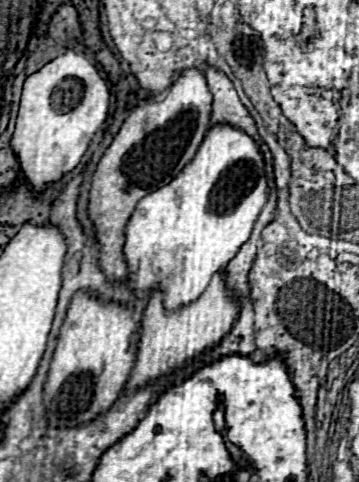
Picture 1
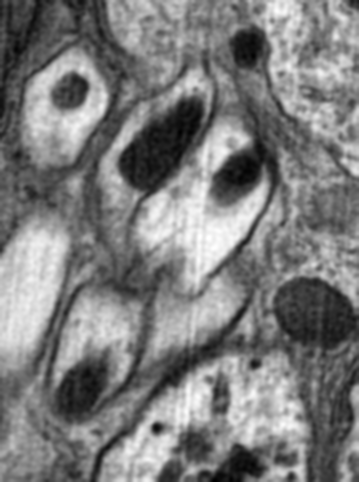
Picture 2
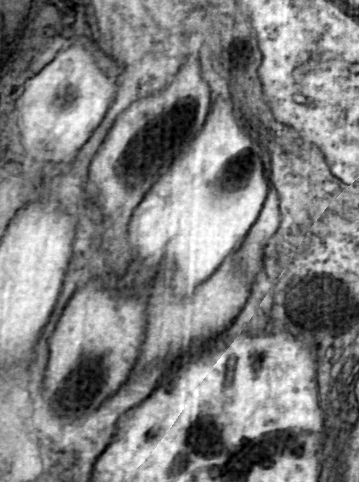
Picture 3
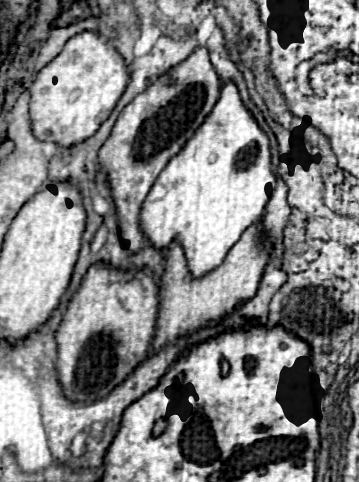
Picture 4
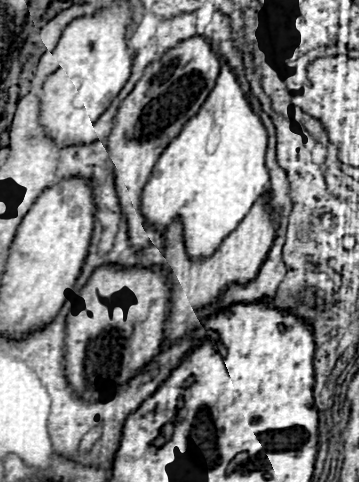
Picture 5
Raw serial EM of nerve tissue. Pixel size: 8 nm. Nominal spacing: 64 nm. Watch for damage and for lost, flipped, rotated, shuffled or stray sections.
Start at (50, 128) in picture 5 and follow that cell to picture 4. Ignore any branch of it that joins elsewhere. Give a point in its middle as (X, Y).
(74, 95)

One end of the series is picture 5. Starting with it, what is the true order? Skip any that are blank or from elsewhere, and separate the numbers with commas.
5, 4, 3, 2, 1

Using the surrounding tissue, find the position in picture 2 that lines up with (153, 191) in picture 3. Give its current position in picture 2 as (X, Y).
(160, 183)

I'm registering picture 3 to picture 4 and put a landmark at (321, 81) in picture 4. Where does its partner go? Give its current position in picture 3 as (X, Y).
(314, 89)

